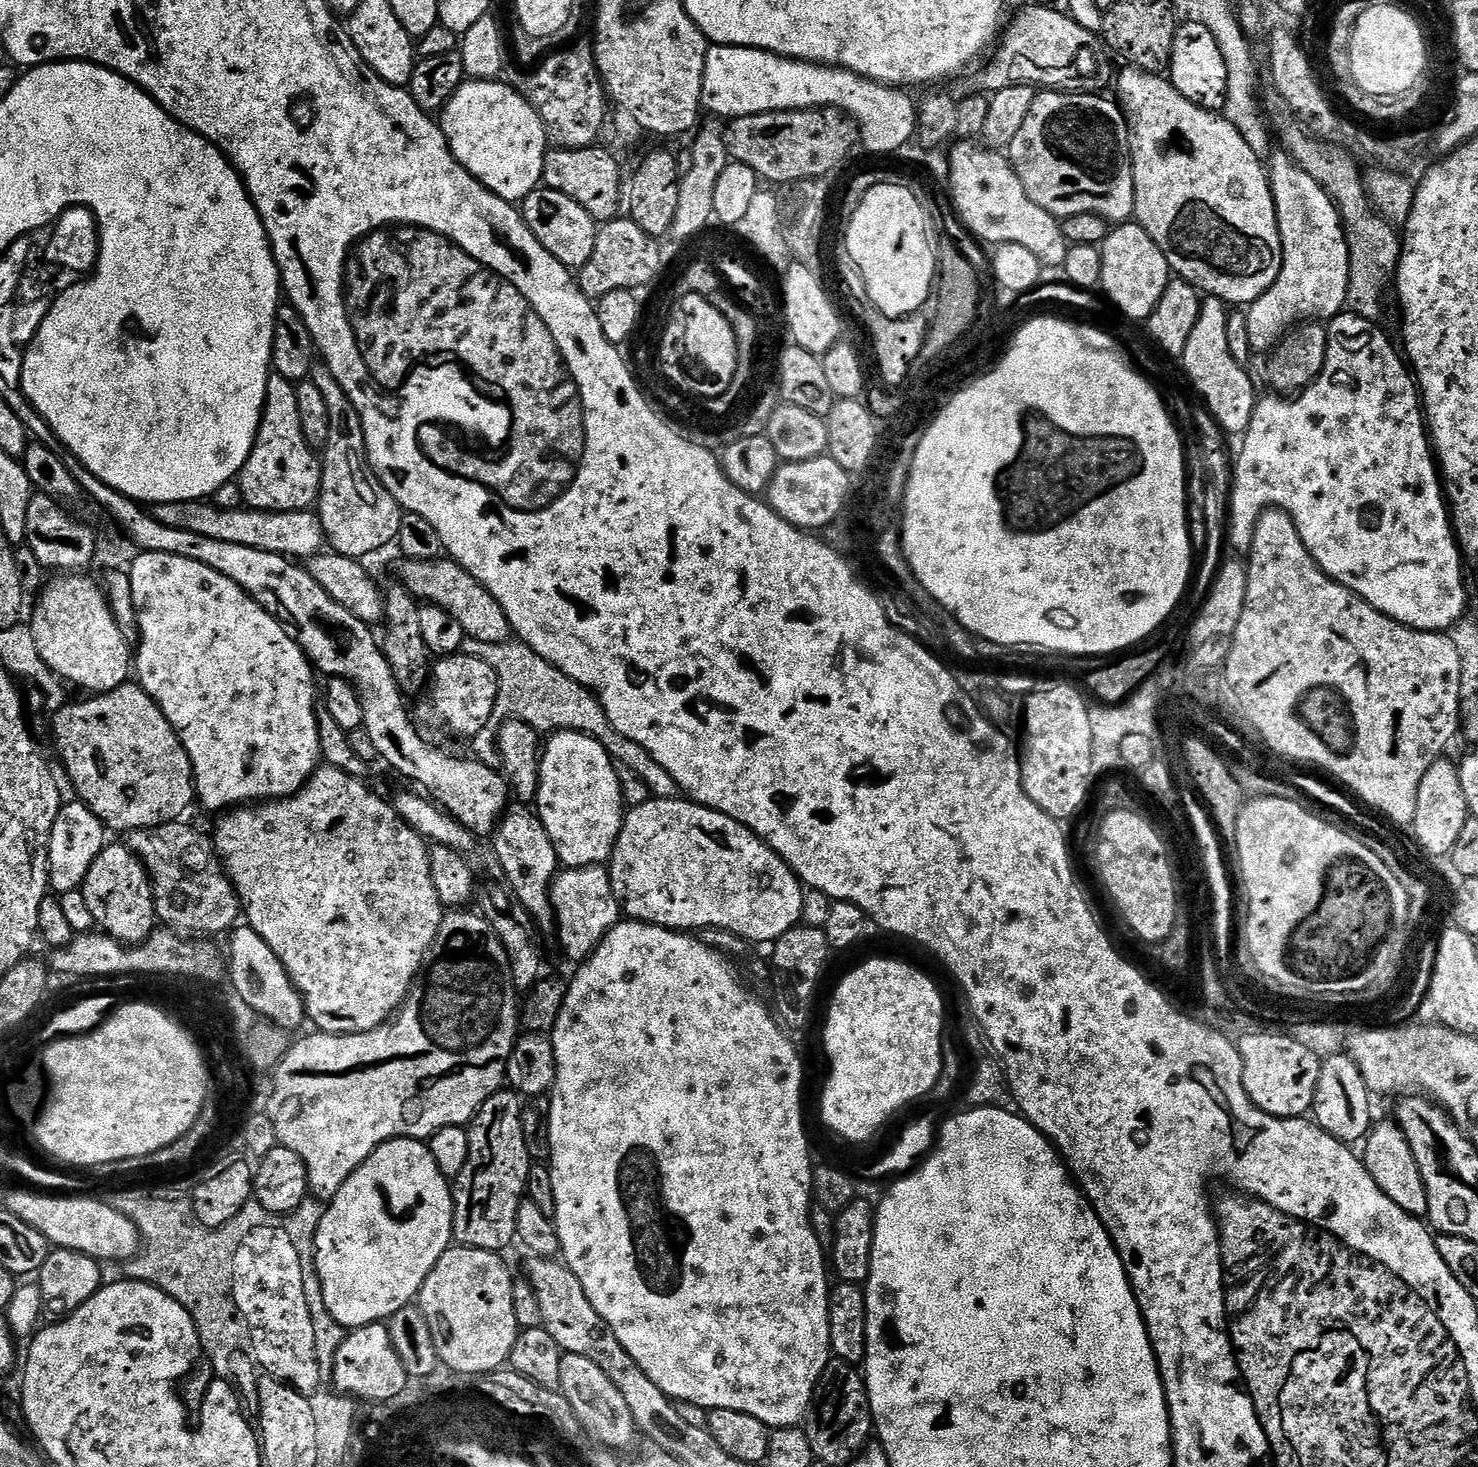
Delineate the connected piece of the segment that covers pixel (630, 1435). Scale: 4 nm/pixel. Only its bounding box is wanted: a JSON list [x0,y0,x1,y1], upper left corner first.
[559,1353,638,1450]

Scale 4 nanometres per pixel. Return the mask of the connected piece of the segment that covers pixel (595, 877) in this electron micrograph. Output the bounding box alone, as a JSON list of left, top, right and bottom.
[552,866,622,962]

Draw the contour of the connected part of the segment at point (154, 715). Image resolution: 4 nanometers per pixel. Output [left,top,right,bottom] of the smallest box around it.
[52,682,196,834]

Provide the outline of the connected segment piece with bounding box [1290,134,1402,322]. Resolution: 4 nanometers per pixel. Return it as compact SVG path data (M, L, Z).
M1301 135L1293 138L1292 150L1290 149L1291 155L1300 168L1306 174L1310 174L1310 178L1317 180L1321 187L1328 192L1328 195L1336 201L1340 210L1340 221L1344 223L1344 231L1348 237L1350 286L1348 287L1347 311L1353 312L1358 318L1380 322L1384 316L1384 295L1387 292L1389 295L1390 285L1393 283L1396 274L1396 267L1400 265L1401 233L1374 211L1363 186L1362 168L1356 165L1355 158L1346 149L1332 144L1336 142L1321 142L1319 139Z

